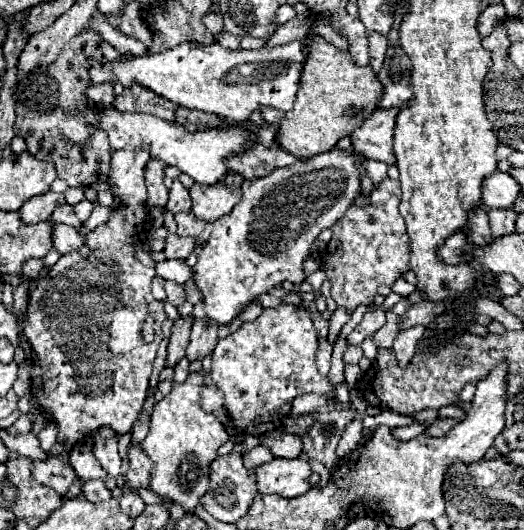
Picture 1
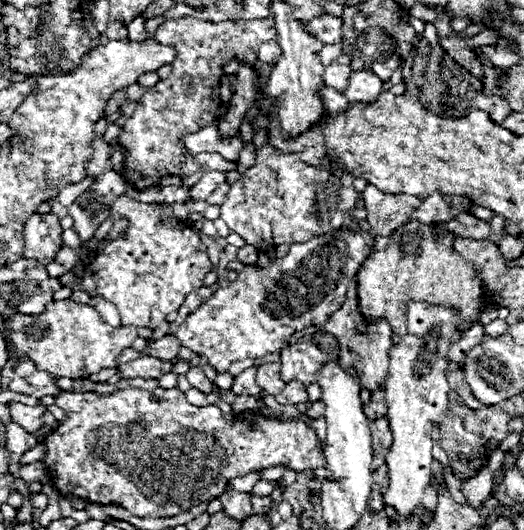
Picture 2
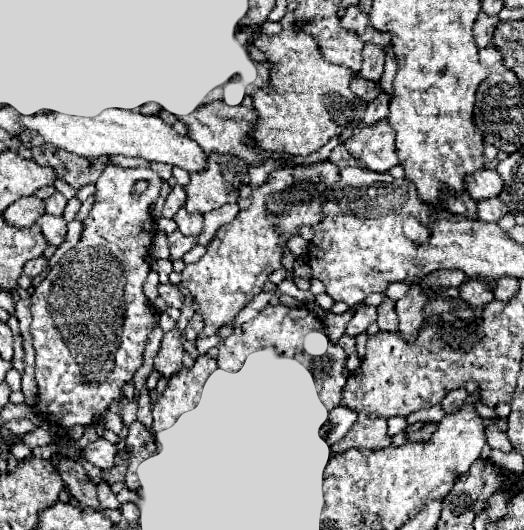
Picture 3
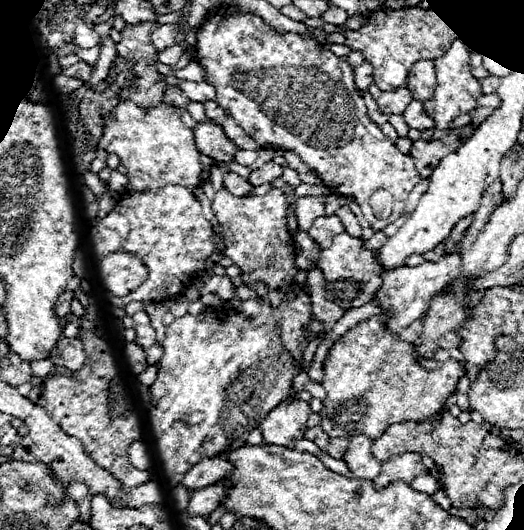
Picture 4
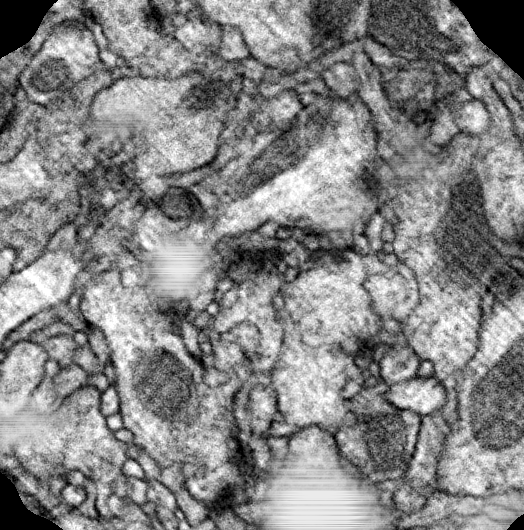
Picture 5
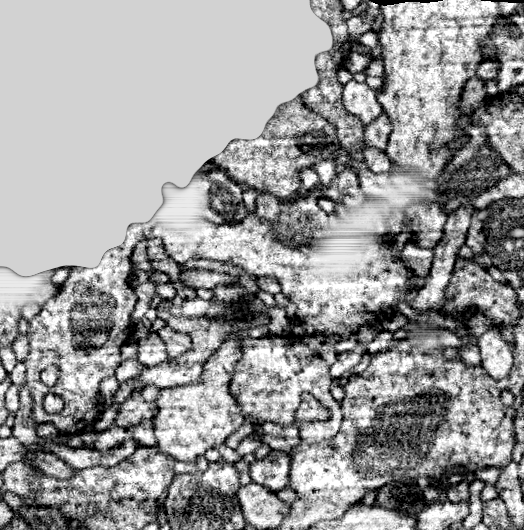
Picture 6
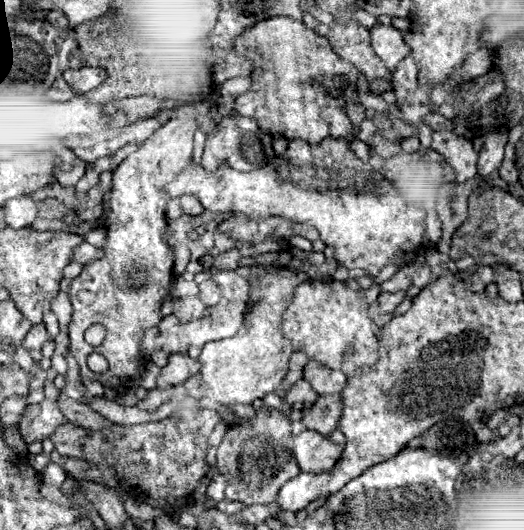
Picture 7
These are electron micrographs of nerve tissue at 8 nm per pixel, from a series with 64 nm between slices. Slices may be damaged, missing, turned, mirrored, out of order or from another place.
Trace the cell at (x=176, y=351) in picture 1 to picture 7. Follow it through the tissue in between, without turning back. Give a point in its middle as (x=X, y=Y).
(x=180, y=369)

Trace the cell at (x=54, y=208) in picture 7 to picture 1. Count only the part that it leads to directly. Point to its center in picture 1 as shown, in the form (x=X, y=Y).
(x=66, y=239)

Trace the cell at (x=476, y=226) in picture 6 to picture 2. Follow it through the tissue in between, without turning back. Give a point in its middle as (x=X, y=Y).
(x=337, y=76)

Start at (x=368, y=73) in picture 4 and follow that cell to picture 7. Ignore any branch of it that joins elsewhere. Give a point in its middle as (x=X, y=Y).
(x=86, y=254)

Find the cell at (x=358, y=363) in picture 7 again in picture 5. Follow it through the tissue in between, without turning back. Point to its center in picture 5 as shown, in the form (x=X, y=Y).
(x=331, y=304)

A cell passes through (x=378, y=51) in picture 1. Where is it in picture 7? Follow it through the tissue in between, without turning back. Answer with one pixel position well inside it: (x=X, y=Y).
(x=405, y=83)

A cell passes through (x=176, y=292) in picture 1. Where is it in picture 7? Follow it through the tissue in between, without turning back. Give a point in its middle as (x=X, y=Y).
(x=184, y=310)

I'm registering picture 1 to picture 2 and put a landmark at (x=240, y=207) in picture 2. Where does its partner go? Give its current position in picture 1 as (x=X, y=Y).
(x=350, y=285)

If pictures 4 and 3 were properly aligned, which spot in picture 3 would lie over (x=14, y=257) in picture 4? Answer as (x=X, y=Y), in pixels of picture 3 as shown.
(x=397, y=501)

